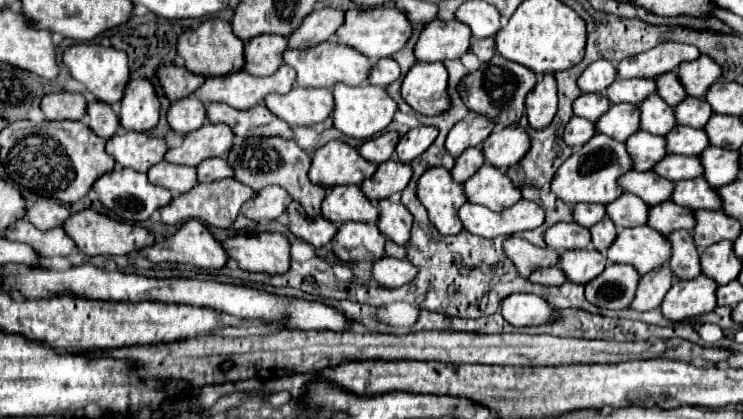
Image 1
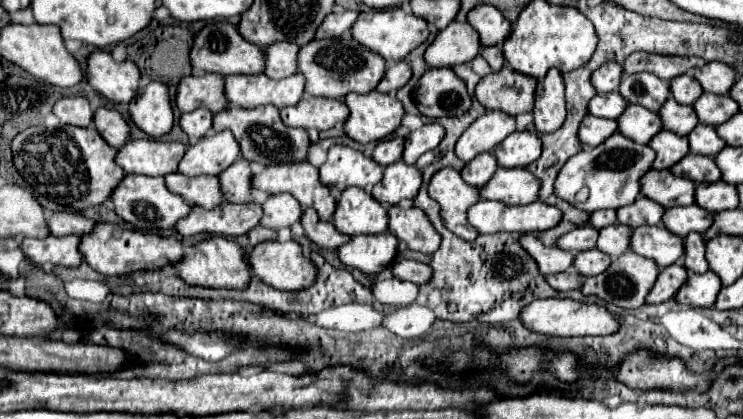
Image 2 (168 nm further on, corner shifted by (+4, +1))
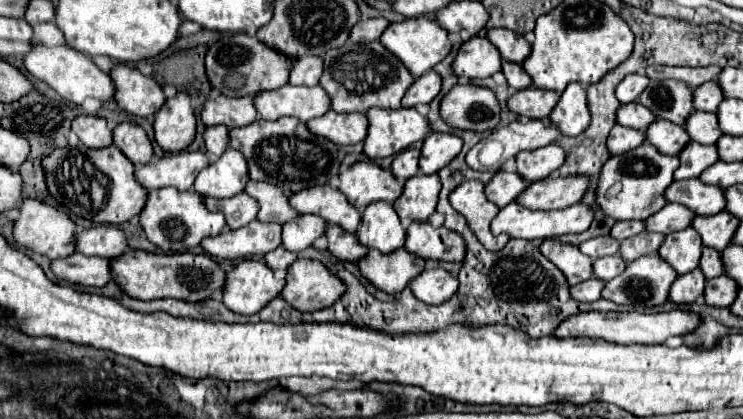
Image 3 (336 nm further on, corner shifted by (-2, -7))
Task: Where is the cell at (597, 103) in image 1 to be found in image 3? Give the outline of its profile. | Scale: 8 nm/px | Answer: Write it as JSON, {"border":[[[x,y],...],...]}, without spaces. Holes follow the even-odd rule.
{"border":[[[630,102],[630,104],[622,104],[618,108],[618,116],[616,122],[628,128],[636,128],[636,130],[644,130],[650,122],[654,122],[656,116],[644,108],[640,102]]]}

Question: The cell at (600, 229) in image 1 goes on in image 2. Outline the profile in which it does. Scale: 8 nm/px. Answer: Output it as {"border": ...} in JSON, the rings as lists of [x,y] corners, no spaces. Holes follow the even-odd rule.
{"border":[[[612,224],[600,230],[598,248],[610,256],[622,256],[630,248],[632,228],[626,224]]]}

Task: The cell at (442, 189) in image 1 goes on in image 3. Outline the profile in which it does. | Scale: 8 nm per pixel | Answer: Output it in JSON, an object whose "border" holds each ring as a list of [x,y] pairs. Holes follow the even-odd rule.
{"border":[[[480,180],[462,182],[458,188],[454,188],[454,192],[450,192],[448,200],[454,210],[458,210],[458,212],[462,212],[462,216],[466,216],[468,228],[474,232],[474,236],[486,250],[498,252],[510,240],[506,234],[494,236],[490,232],[490,222],[498,214],[498,206],[492,204],[490,200],[486,200],[484,184]]]}

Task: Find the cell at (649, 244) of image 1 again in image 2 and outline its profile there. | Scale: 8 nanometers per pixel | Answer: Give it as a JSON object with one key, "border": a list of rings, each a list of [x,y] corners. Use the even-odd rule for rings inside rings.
{"border":[[[662,224],[642,226],[634,228],[630,250],[644,258],[652,258],[660,264],[660,268],[666,268],[684,256],[684,238],[670,232]]]}

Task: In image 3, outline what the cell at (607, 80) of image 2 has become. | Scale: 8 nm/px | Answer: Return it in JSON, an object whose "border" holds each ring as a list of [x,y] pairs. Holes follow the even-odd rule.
{"border":[[[630,74],[630,76],[626,76],[626,78],[618,84],[618,88],[616,88],[614,94],[618,96],[618,100],[620,100],[622,104],[634,102],[634,100],[640,96],[642,88],[646,88],[648,82],[650,82],[650,80],[646,78],[646,74]]]}

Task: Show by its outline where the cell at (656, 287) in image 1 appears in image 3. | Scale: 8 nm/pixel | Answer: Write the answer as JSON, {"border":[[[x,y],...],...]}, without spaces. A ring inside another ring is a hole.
{"border":[[[700,268],[692,270],[688,274],[682,274],[674,280],[668,300],[674,304],[692,304],[692,302],[696,302],[698,296],[702,296],[704,282],[706,282],[706,278]]]}

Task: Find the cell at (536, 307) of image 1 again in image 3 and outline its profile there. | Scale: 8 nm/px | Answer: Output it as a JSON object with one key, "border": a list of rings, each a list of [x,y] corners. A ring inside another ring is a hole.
{"border":[[[672,310],[672,312],[660,312],[660,314],[638,314],[638,312],[582,312],[578,316],[568,316],[558,328],[552,332],[552,336],[558,338],[602,338],[612,344],[658,344],[664,342],[670,336],[682,336],[686,332],[696,330],[700,324],[698,314],[690,314],[686,310]]]}

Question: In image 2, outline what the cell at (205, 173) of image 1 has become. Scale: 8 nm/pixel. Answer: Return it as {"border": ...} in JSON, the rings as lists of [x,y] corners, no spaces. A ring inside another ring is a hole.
{"border":[[[238,160],[228,168],[228,172],[220,174],[220,186],[224,188],[224,196],[232,204],[250,204],[254,202],[252,196],[252,168],[248,160]]]}

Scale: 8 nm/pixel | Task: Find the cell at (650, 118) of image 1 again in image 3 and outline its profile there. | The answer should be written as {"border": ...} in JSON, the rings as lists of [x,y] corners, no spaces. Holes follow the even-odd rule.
{"border":[[[694,110],[694,116],[690,116],[690,120],[686,120],[684,128],[692,136],[690,140],[694,140],[698,144],[714,144],[722,136],[722,132],[718,128],[718,120],[710,112]]]}

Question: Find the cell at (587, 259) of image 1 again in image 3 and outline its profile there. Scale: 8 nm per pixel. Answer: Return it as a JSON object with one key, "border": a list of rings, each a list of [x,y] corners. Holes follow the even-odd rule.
{"border":[[[618,254],[594,260],[594,276],[598,280],[604,280],[604,282],[616,278],[620,272],[624,272],[624,268],[626,268],[626,264]]]}

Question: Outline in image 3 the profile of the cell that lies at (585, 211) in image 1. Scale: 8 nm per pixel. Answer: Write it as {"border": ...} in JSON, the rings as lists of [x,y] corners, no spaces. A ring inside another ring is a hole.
{"border":[[[628,220],[628,222],[616,222],[612,226],[612,230],[610,230],[610,236],[622,242],[622,240],[626,240],[630,236],[636,236],[642,230],[644,230],[644,224],[640,220],[634,220],[634,222],[632,220]]]}

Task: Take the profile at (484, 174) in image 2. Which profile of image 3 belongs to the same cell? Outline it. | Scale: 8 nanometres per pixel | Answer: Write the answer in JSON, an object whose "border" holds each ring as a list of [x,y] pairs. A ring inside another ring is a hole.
{"border":[[[498,170],[492,180],[486,184],[484,192],[486,192],[486,198],[490,202],[494,202],[496,206],[506,206],[510,202],[516,200],[516,196],[526,188],[524,180],[520,174],[516,172],[506,172],[506,170]]]}

